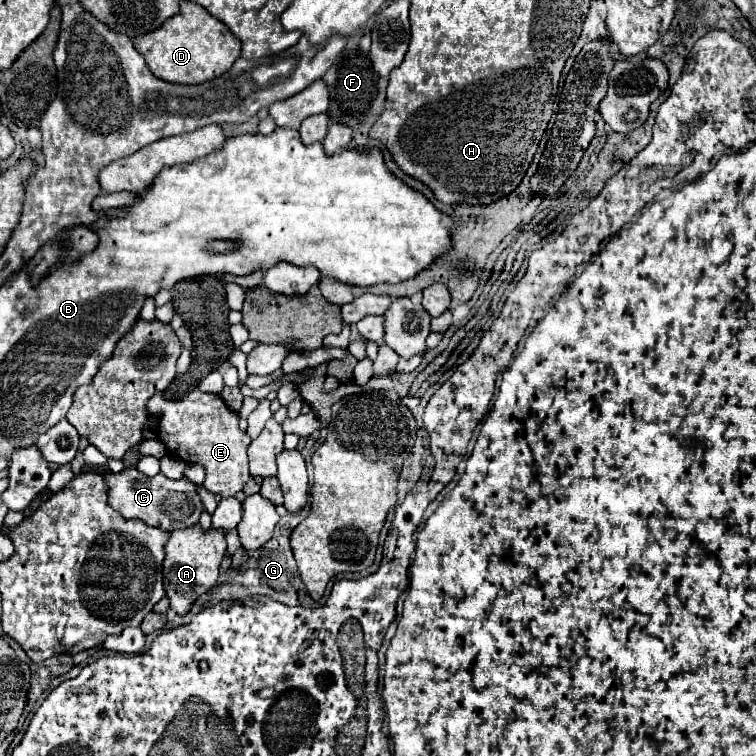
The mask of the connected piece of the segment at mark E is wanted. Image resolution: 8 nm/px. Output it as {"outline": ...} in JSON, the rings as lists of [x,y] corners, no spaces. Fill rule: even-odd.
{"outline":[[[200,389],[190,391],[184,399],[172,401],[162,393],[148,401],[150,415],[158,417],[158,437],[164,441],[168,453],[188,463],[200,463],[206,469],[204,487],[220,497],[232,497],[250,479],[246,449],[250,445],[248,433],[240,431],[240,415],[230,411],[220,395],[202,393]]]}

